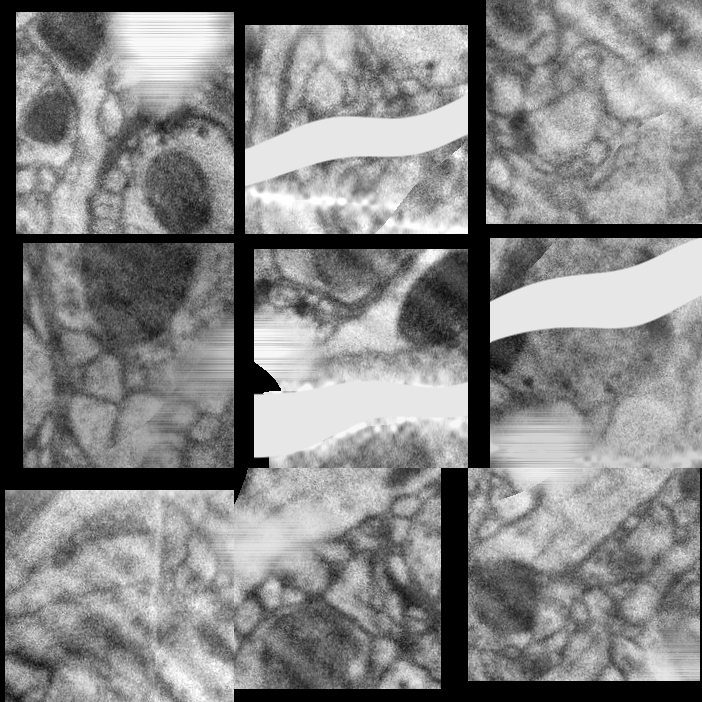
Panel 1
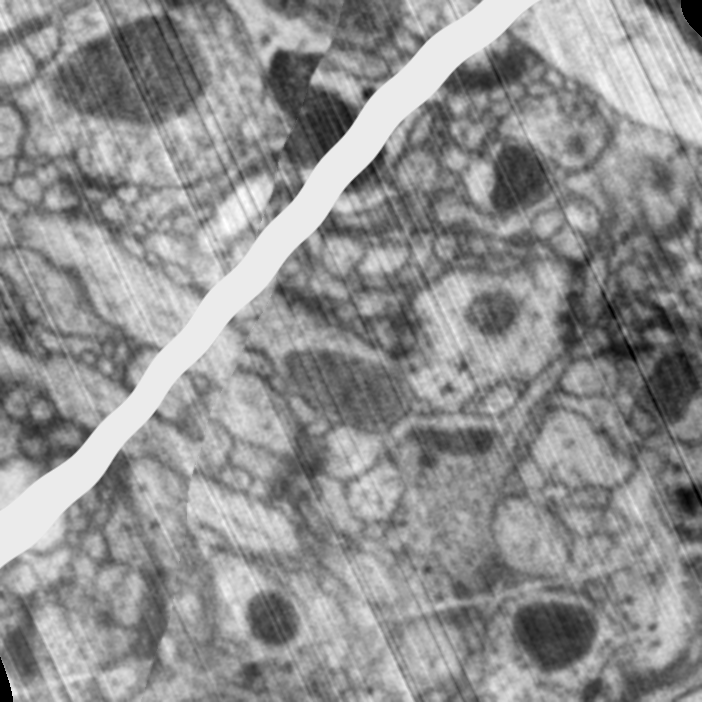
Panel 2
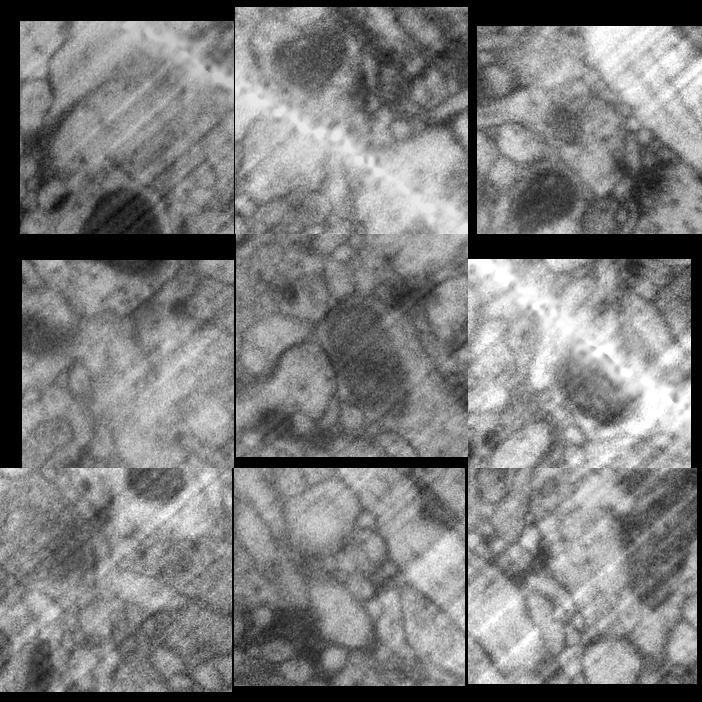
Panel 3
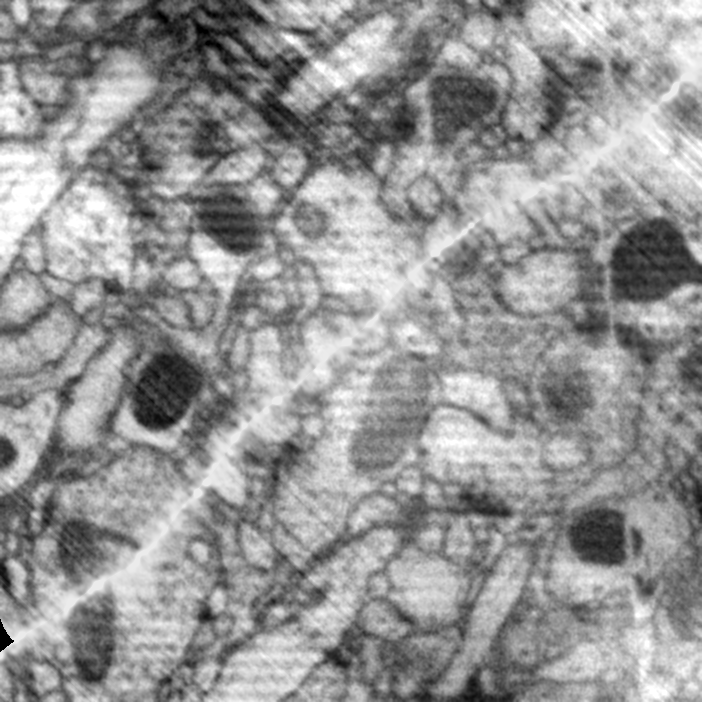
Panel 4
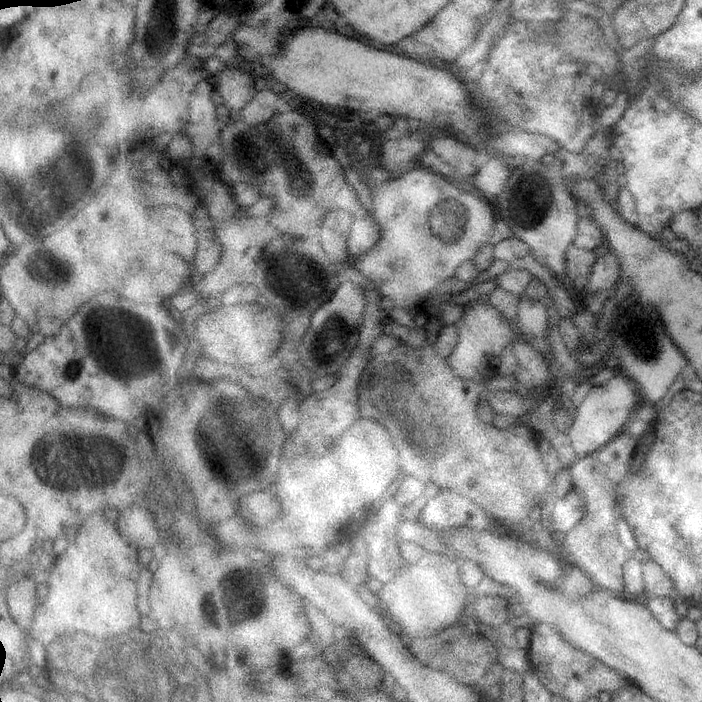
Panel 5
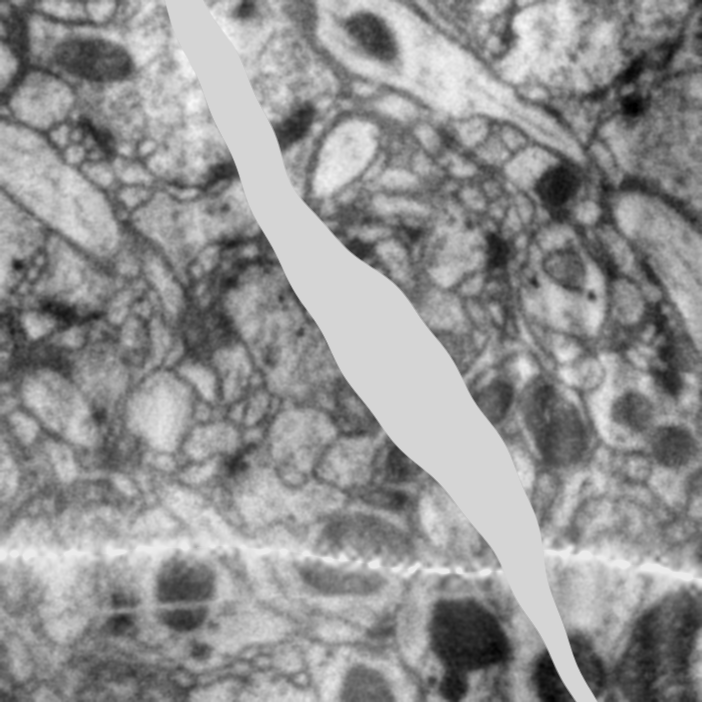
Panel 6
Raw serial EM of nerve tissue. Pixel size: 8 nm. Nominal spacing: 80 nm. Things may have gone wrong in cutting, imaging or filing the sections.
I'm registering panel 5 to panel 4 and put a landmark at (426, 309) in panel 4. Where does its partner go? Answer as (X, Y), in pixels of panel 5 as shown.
(345, 326)

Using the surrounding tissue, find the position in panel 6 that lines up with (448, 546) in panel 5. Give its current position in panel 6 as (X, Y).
(204, 374)

